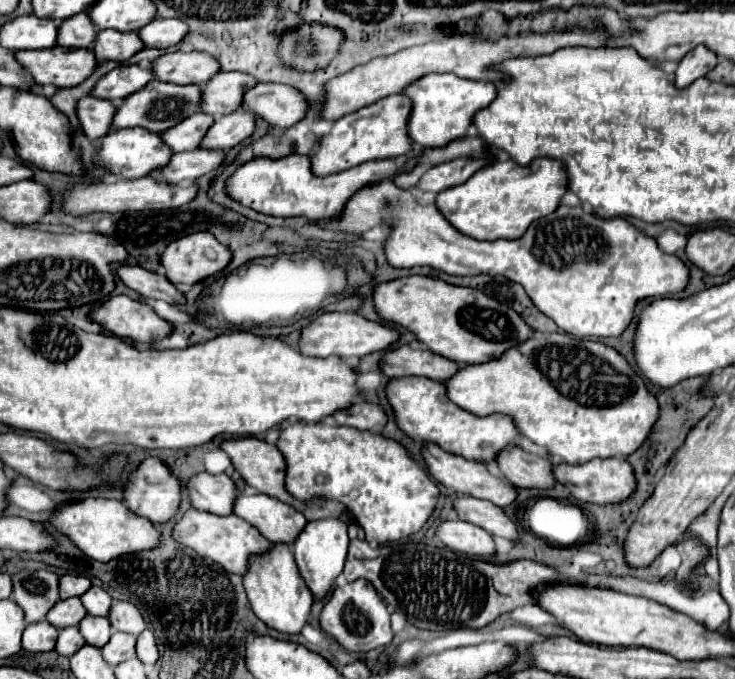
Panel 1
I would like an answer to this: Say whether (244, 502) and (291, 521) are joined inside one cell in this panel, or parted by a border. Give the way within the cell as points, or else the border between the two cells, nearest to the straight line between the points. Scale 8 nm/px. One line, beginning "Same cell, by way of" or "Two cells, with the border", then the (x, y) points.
Same cell, by way of (281, 519)

